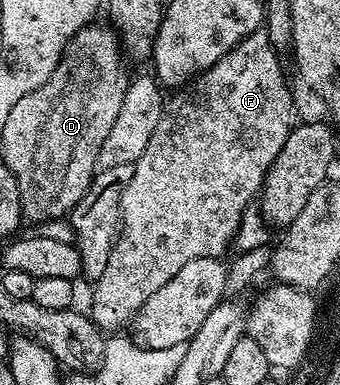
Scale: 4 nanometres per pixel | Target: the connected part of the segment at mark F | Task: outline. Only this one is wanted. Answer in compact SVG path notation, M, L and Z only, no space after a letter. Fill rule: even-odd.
M258 30L249 35L245 40L239 41L235 47L215 66L211 66L207 71L202 72L188 86L182 87L176 94L170 95L167 100L167 107L163 113L164 119L159 126L155 126L155 134L151 134L151 142L147 142L147 150L137 159L133 165L133 177L131 182L123 190L121 199L121 227L119 235L113 249L111 258L107 258L107 270L92 285L93 288L93 310L91 317L97 327L106 333L113 334L132 321L133 316L155 294L155 290L160 290L166 282L171 282L187 262L195 262L195 258L218 258L224 257L224 252L231 248L240 228L245 209L254 203L255 197L260 193L262 184L265 183L265 175L271 166L271 162L283 150L283 142L287 142L290 128L294 127L293 120L293 92L289 89L289 84L285 81L285 68L281 65L278 49L274 48L269 41L269 36L264 30Z

